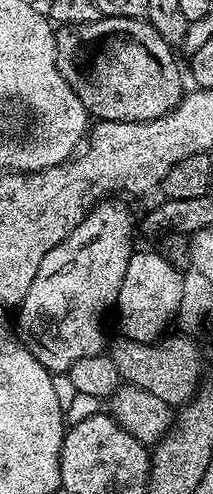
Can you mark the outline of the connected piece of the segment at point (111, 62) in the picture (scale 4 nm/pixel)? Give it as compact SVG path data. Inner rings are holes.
M103 16L91 24L59 27L56 39L58 68L91 117L120 122L155 120L182 101L184 72L174 61L175 49L145 18Z

